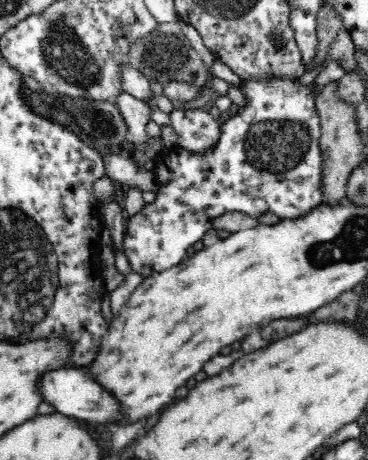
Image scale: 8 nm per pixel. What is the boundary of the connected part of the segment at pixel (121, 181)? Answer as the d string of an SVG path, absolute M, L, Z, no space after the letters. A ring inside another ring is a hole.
M117 152L104 155L106 177L122 188L139 188L142 192L158 191L153 171L141 170L130 158L126 160Z

